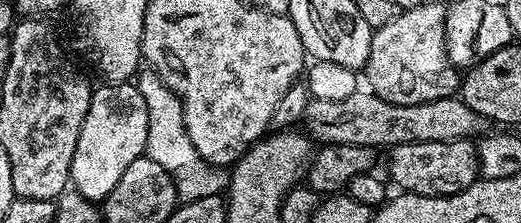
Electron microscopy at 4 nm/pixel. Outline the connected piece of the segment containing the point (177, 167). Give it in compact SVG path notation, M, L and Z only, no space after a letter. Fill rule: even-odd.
M147 69L137 79L137 86L145 99L145 105L149 114L149 134L146 137L147 154L169 177L173 179L176 196L183 203L192 203L201 197L218 195L228 186L229 175L226 170L211 166L204 161L201 153L197 153L184 125L183 106L180 99L168 89L161 81L158 74Z

